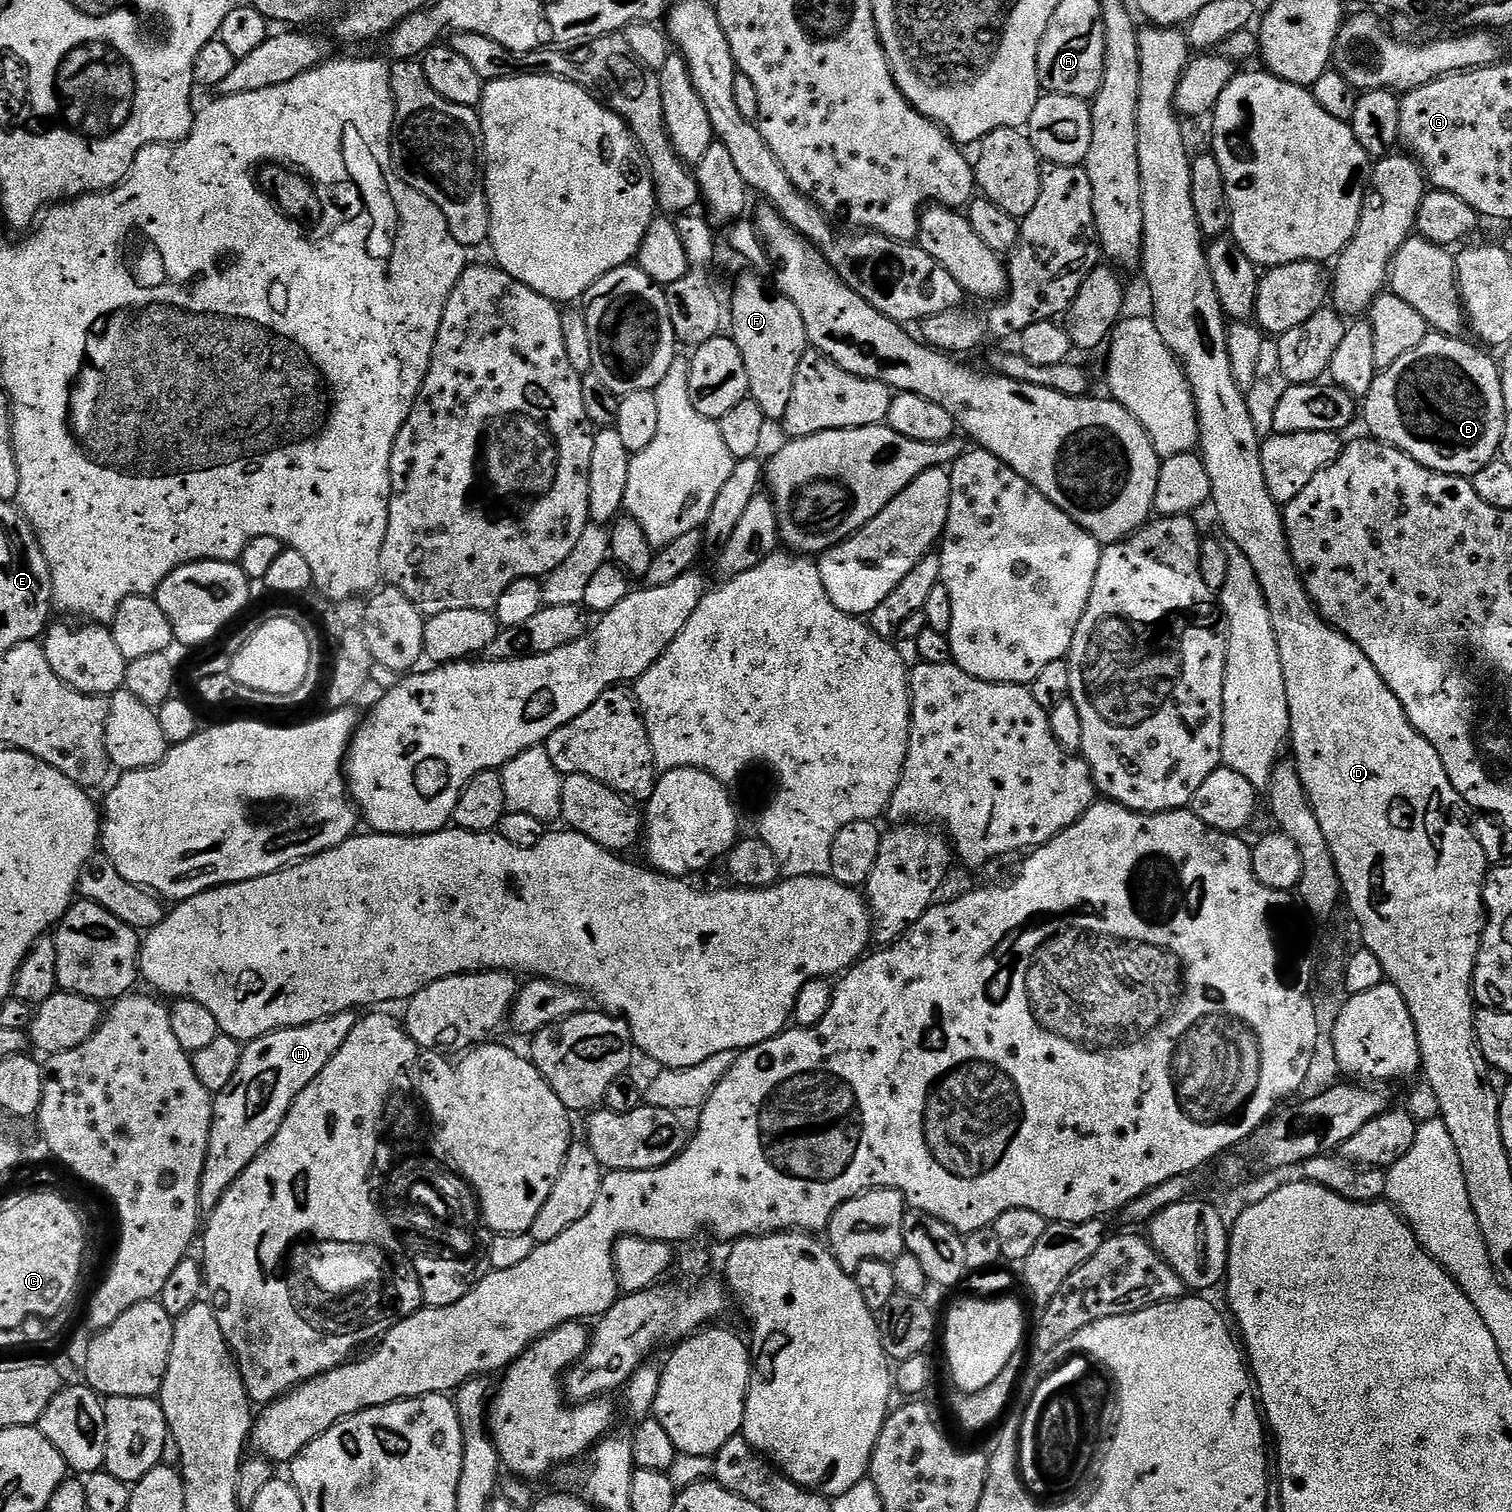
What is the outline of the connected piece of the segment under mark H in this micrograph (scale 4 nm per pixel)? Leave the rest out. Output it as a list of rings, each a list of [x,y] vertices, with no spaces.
[[[355,1011],[334,1014],[318,1022],[280,1028],[251,1041],[241,1051],[238,1070],[230,1086],[215,1093],[212,1101],[210,1146],[200,1179],[200,1210],[211,1214],[252,1159],[278,1134],[290,1106],[326,1070],[326,1062],[338,1054],[342,1042],[350,1038],[358,1019]]]

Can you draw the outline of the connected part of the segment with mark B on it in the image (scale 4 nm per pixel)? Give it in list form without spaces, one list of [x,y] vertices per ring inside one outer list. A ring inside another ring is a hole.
[[[1432,332],[1426,338],[1422,338],[1422,342],[1418,342],[1418,346],[1414,346],[1414,350],[1410,350],[1410,354],[1402,354],[1402,358],[1398,358],[1398,362],[1394,362],[1394,366],[1385,368],[1376,375],[1367,396],[1363,397],[1362,400],[1362,404],[1364,404],[1364,424],[1368,427],[1367,435],[1373,440],[1380,441],[1381,444],[1389,444],[1391,448],[1402,450],[1410,458],[1414,458],[1414,462],[1447,476],[1470,478],[1474,474],[1478,474],[1478,470],[1482,470],[1490,461],[1497,459],[1502,442],[1502,430],[1504,429],[1500,366],[1495,359],[1491,360],[1486,353],[1479,352],[1479,350],[1484,350],[1477,347],[1475,343],[1472,344],[1467,344],[1464,338],[1460,336],[1443,336],[1440,332]]]

